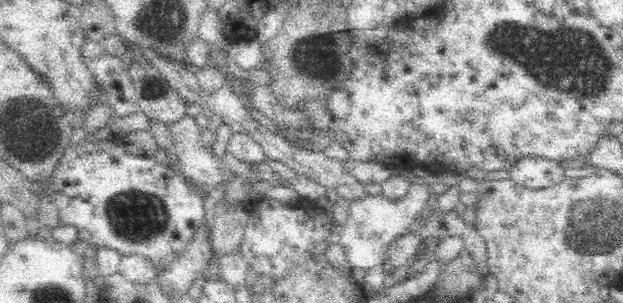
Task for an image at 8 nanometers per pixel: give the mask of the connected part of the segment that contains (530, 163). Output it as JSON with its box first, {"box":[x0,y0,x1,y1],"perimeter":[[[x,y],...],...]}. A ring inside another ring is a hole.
{"box":[509,157,565,189],"perimeter":[[[523,157],[517,159],[509,168],[509,176],[519,185],[540,189],[561,182],[565,175],[561,163],[545,157]]]}

